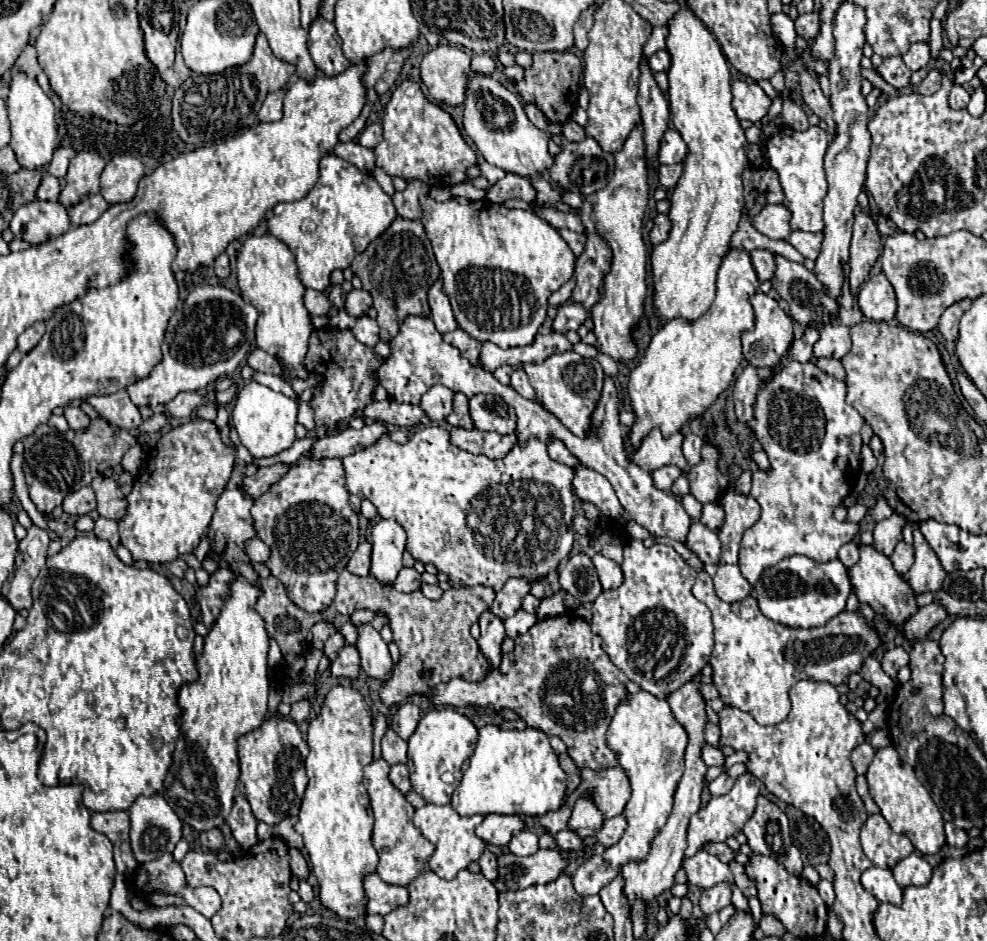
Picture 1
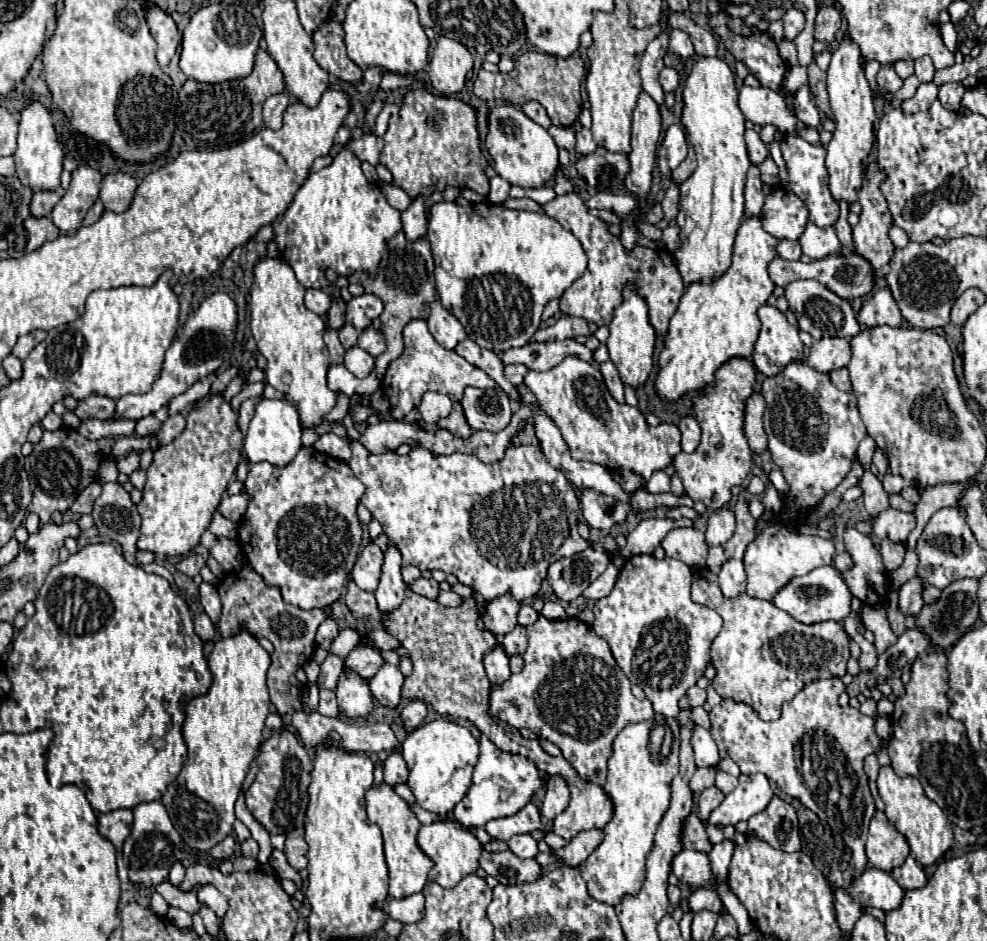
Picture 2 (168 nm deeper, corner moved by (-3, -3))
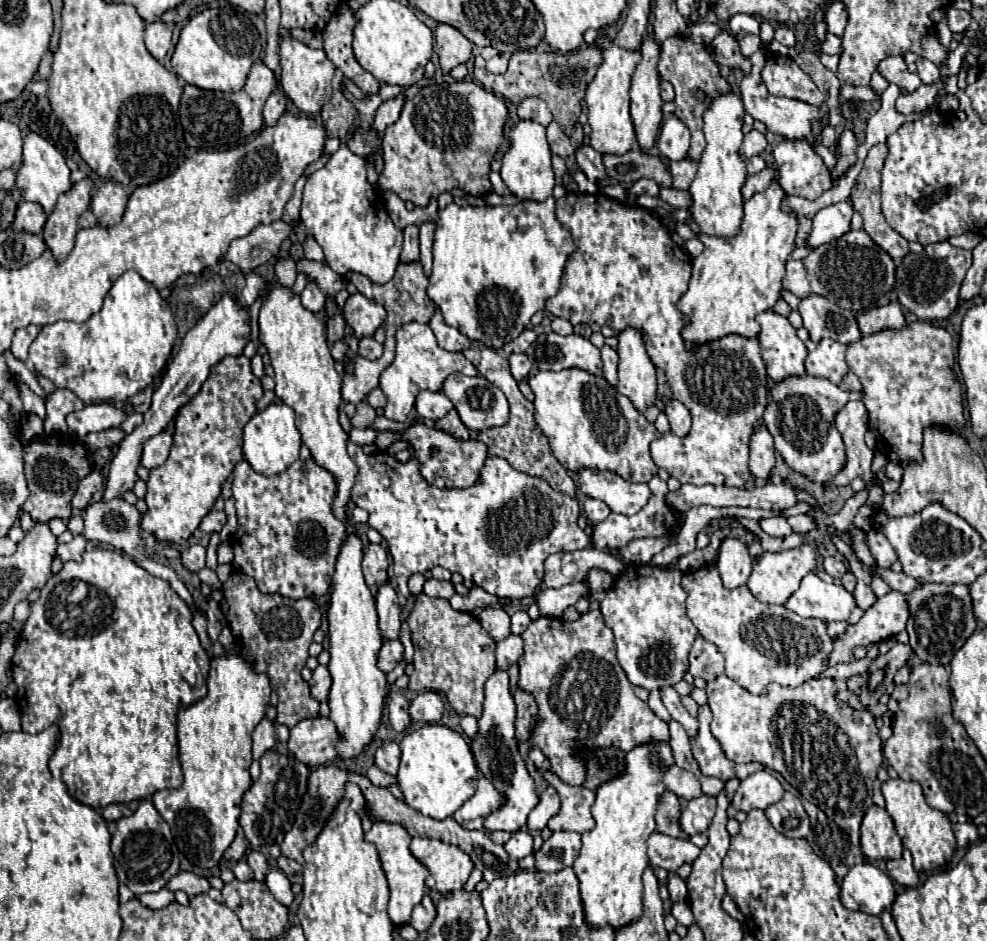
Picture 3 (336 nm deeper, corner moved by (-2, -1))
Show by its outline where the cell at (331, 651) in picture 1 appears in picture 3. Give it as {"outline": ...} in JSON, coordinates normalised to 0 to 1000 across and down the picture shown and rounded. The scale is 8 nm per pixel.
{"outline":[[[322,706],[322,710],[316,714],[316,723],[314,723],[316,740],[318,740],[322,746],[332,744],[332,738],[334,738],[334,725],[336,725],[336,721],[334,721],[332,708]]]}

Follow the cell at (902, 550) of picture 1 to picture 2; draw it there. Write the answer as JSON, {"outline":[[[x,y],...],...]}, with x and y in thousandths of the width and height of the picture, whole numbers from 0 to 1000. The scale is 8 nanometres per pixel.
{"outline":[[[891,574],[891,589],[899,606],[907,606],[913,601],[917,593],[917,580],[915,578],[905,578],[903,574]]]}

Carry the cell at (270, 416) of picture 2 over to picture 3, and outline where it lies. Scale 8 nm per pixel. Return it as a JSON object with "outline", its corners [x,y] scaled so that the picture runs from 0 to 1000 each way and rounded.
{"outline":[[[274,429],[270,436],[257,440],[247,453],[247,487],[263,504],[274,506],[290,499],[290,495],[302,487],[304,472],[306,468],[298,451],[298,436],[290,429]]]}

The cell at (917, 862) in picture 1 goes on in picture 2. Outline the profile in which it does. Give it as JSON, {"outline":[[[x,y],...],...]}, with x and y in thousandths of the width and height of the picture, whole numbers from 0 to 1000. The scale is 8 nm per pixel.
{"outline":[[[921,910],[915,920],[907,922],[907,925],[903,927],[903,931],[907,933],[907,937],[909,937],[915,946],[935,944],[935,942],[939,939],[939,931],[937,931],[935,922],[929,918],[929,914],[927,914],[925,910]]]}

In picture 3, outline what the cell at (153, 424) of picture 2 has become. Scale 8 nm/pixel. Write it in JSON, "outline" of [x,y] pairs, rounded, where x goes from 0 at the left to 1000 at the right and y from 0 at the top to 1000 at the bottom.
{"outline":[[[136,438],[136,440],[132,440],[132,442],[122,451],[122,455],[124,455],[128,461],[132,461],[138,453],[144,451],[144,446],[146,446],[146,442],[144,442],[142,438]]]}

